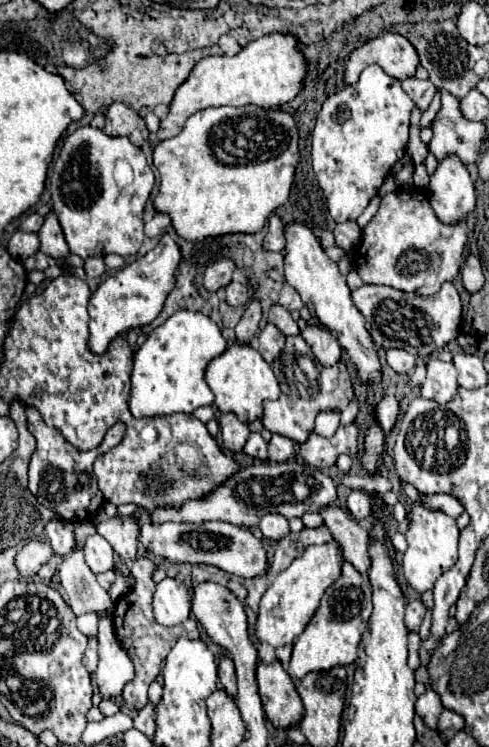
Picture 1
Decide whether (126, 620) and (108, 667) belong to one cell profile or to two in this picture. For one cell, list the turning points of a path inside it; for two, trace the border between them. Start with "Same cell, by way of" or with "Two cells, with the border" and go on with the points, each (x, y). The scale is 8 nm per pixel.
Two cells, with the border (111, 616), (115, 636), (123, 650), (127, 652), (127, 656), (129, 656), (134, 666), (134, 680), (131, 680), (123, 688), (122, 694)

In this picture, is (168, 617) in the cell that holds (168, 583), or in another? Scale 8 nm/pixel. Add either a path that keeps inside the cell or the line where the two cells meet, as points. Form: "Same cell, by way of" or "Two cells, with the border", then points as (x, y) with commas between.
Same cell, by way of (168, 600), (171, 616)

